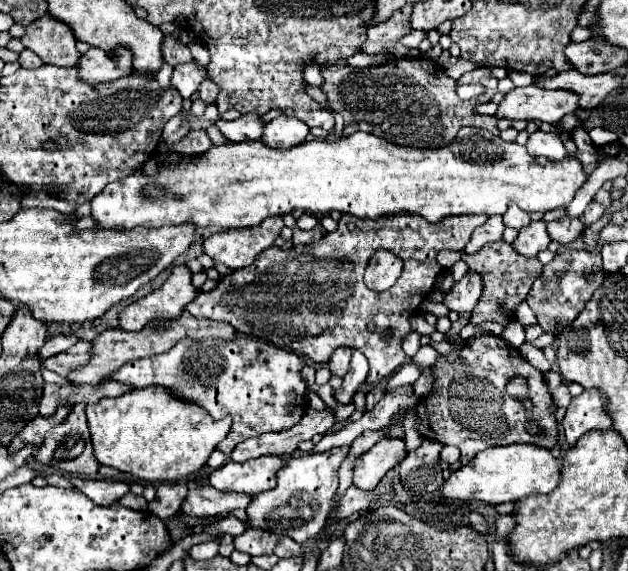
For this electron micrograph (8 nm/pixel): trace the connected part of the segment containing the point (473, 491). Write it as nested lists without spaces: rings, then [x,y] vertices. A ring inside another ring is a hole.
[[[534,444],[494,446],[478,452],[474,460],[454,470],[442,484],[442,494],[464,504],[502,504],[514,502],[530,494],[548,494],[560,480],[560,460],[550,456],[550,450]],[[484,494],[484,500],[482,500]]]

